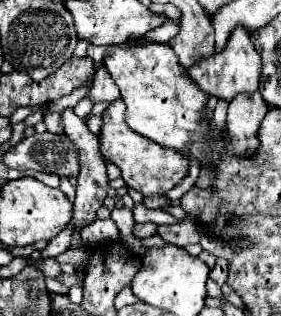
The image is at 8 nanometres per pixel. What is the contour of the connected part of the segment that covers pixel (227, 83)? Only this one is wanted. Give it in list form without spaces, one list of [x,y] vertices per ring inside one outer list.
[[[236,27],[232,31],[232,35],[230,35],[228,45],[222,49],[222,53],[214,53],[206,61],[196,63],[194,67],[188,69],[188,75],[208,97],[224,99],[224,101],[230,103],[230,99],[240,95],[240,93],[254,93],[254,91],[258,91],[258,83],[260,83],[260,55],[258,55],[258,51],[252,45],[250,35],[242,27]]]

